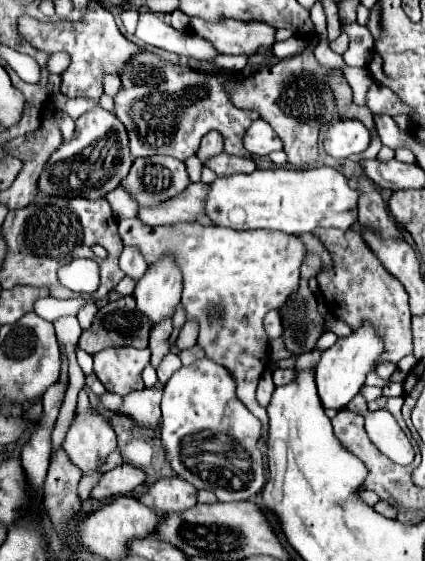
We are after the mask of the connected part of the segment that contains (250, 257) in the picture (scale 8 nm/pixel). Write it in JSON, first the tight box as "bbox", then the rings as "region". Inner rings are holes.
{"bbox":[119,219,305,437],"region":[[[121,219],[119,235],[123,245],[137,245],[147,263],[157,261],[163,255],[175,255],[177,263],[183,271],[183,305],[187,311],[187,319],[199,321],[199,339],[197,345],[203,347],[205,355],[215,363],[227,367],[237,379],[237,397],[245,403],[245,407],[261,421],[261,433],[267,437],[269,419],[265,407],[255,401],[257,381],[267,365],[267,349],[269,337],[263,327],[263,317],[289,299],[299,289],[299,267],[305,259],[305,245],[297,235],[289,235],[273,229],[253,229],[253,231],[235,231],[217,225],[199,225],[199,223],[179,223],[171,227],[151,227],[143,221]]]}

